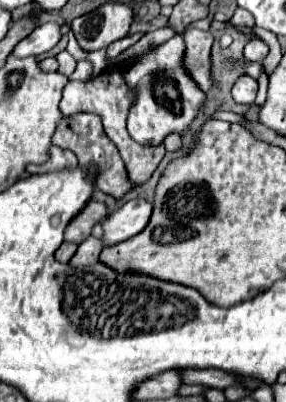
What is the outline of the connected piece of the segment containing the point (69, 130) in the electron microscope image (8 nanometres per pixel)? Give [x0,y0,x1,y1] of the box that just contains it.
[53,113,135,199]

